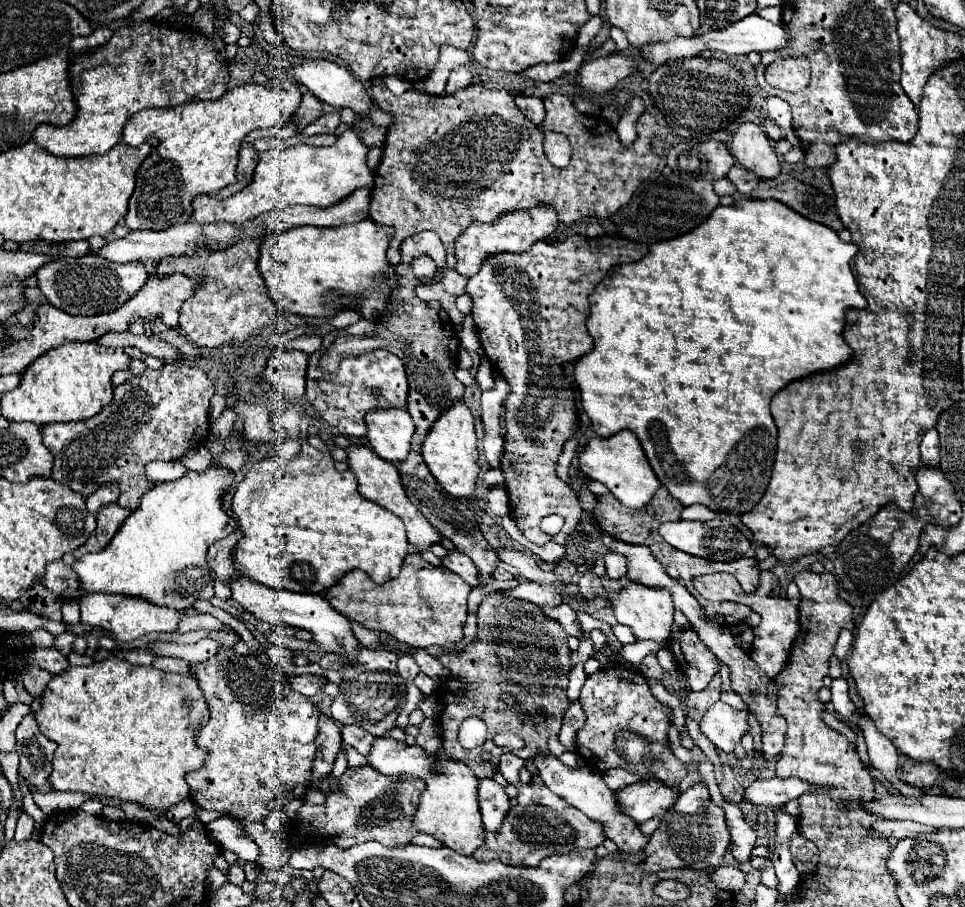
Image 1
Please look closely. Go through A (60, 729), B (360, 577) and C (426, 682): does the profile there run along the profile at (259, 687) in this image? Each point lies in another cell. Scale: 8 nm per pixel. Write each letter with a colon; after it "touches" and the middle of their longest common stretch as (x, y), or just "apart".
A: touches (204, 760)
B: apart
C: apart

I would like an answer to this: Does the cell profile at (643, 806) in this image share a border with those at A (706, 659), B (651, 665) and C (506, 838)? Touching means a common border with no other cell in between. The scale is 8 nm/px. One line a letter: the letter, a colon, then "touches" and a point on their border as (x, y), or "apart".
A: apart
B: apart
C: apart

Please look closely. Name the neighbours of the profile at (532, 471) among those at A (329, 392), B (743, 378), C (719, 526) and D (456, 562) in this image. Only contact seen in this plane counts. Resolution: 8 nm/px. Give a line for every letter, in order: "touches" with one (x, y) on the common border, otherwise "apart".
A: apart
B: touches (590, 304)
C: apart
D: apart

